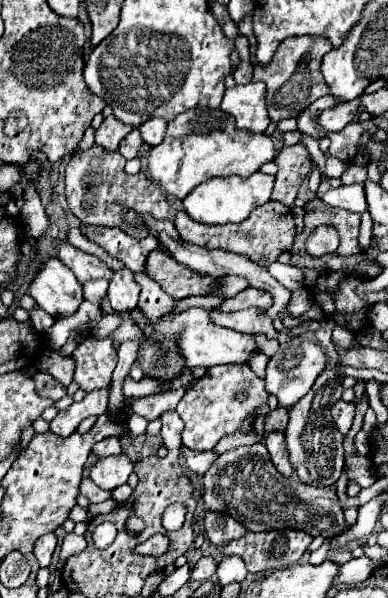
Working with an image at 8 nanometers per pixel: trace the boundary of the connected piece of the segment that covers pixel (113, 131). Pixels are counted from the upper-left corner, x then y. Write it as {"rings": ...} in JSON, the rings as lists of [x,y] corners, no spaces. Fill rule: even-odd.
{"rings":[[[107,116],[103,124],[95,130],[95,144],[101,146],[103,150],[115,152],[119,148],[119,142],[131,132],[133,128],[119,122],[115,116]]]}

